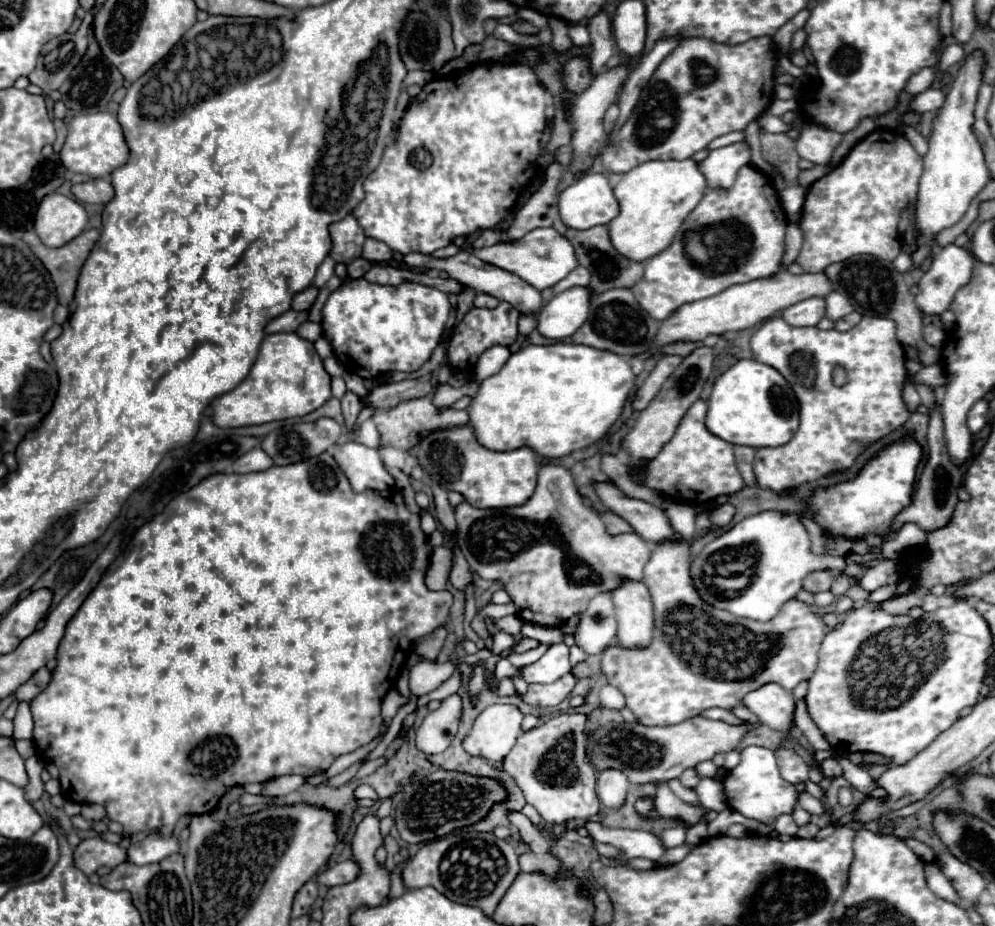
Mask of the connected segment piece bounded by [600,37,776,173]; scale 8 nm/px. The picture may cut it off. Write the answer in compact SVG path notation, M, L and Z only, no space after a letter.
M690 37L690 39L682 39L680 45L662 61L662 65L656 69L656 73L652 75L652 79L648 81L648 85L642 89L642 95L630 115L630 119L618 129L618 133L610 139L610 145L614 147L604 147L602 153L600 153L600 163L604 167L606 173L626 173L646 161L654 161L654 159L688 159L692 157L696 151L704 149L712 139L720 137L720 135L726 135L730 131L740 131L744 129L750 121L758 119L762 109L766 109L772 99L774 99L774 67L776 67L776 51L774 51L774 43L770 37L754 37L754 39L748 39L740 45L724 45L724 43L716 43L716 41L710 41L710 39L704 39L704 37Z

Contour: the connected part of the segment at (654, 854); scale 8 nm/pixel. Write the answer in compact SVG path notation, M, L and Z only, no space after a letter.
M588 823L586 829L596 843L610 843L616 849L622 849L626 857L648 857L658 861L666 847L662 839L650 831L632 831L632 829L608 829L600 823Z

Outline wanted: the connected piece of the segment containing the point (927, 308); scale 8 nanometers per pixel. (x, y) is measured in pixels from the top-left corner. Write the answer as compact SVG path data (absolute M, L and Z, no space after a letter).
M954 243L942 247L918 283L916 305L920 305L920 311L924 315L940 315L946 311L956 289L970 281L972 265L974 259L968 249L956 247Z

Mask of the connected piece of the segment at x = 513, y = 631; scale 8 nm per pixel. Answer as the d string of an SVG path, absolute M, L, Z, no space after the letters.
M508 615L508 617L500 617L494 621L494 627L510 633L516 639L516 643L522 641L522 625L524 625L524 621L518 615Z

